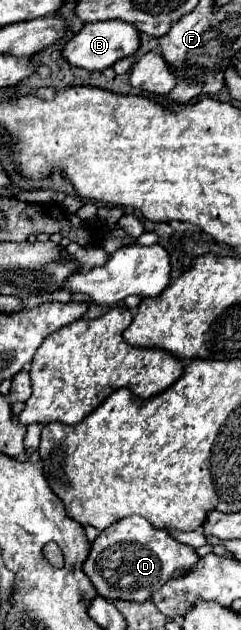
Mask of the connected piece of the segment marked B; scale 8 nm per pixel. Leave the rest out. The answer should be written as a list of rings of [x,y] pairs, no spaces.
[[[105,20],[105,22],[93,22],[85,24],[81,32],[77,32],[65,46],[63,46],[63,58],[71,62],[71,66],[79,66],[85,70],[105,70],[113,66],[117,60],[135,54],[139,48],[139,32],[135,26],[123,22],[123,20]]]

